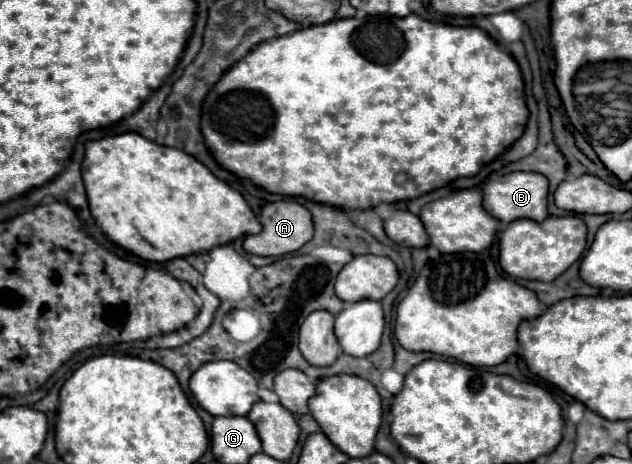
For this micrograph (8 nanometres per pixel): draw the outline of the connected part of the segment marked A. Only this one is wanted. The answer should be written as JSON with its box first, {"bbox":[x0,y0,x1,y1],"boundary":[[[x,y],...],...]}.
{"bbox":[243,201,313,255],"boundary":[[[275,201],[267,203],[261,211],[263,231],[259,235],[247,235],[243,241],[243,249],[253,255],[285,255],[301,249],[313,237],[313,221],[311,213],[299,205],[297,201]]]}

